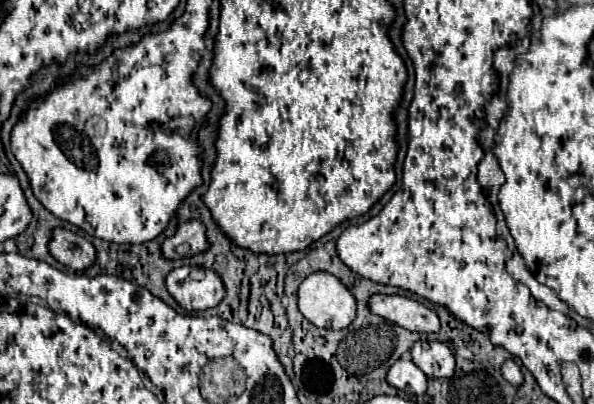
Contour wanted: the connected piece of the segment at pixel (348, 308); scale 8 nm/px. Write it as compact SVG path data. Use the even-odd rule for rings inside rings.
M316 272L300 284L298 308L308 322L326 330L342 330L356 316L354 296L328 272Z

